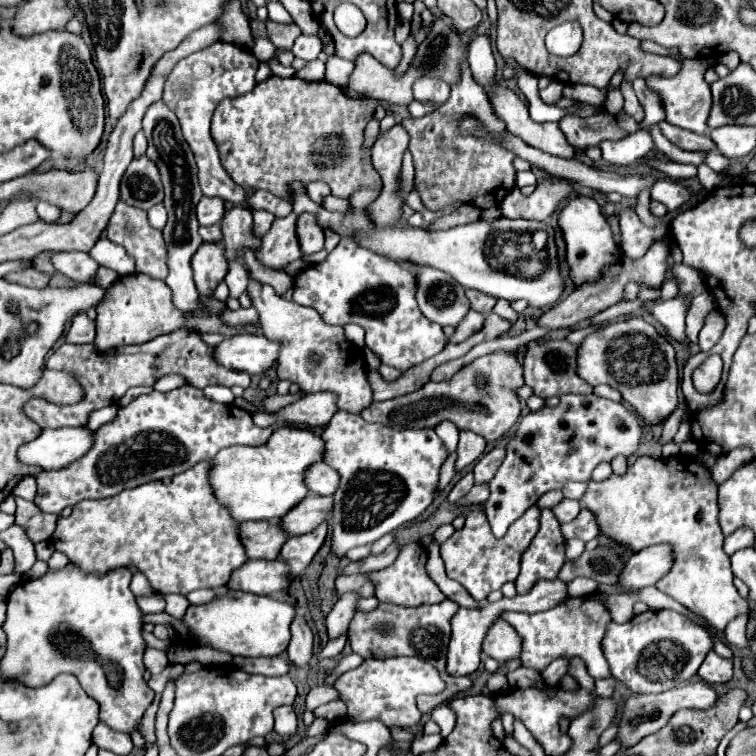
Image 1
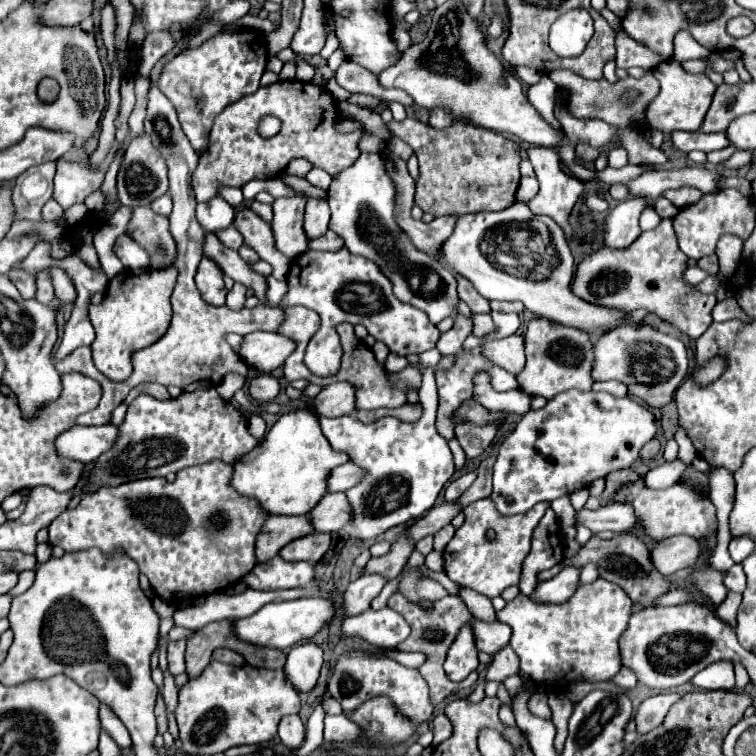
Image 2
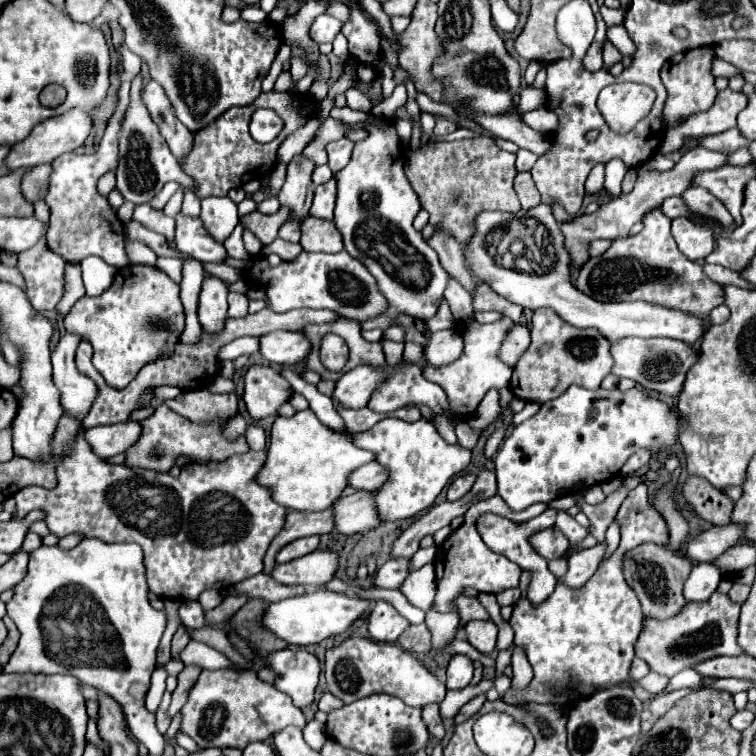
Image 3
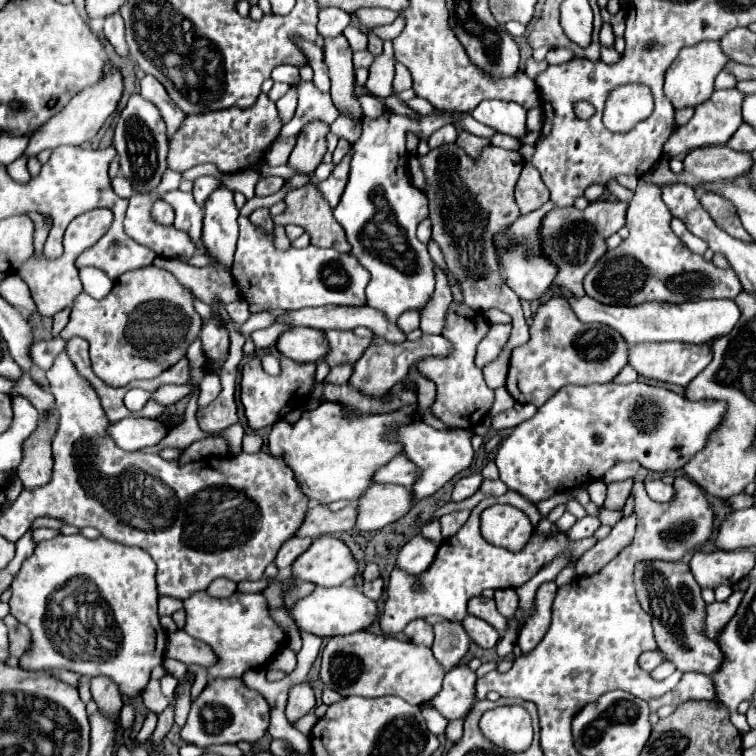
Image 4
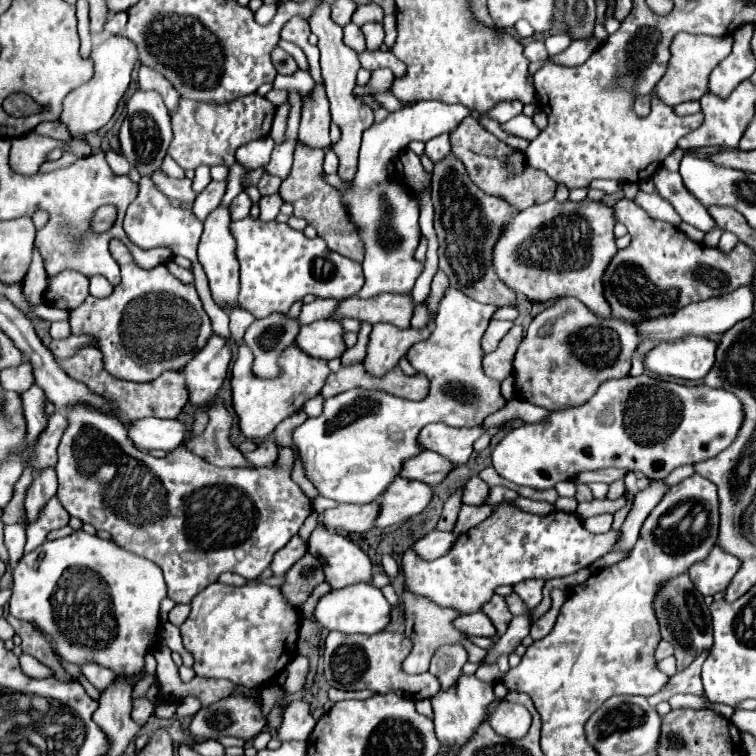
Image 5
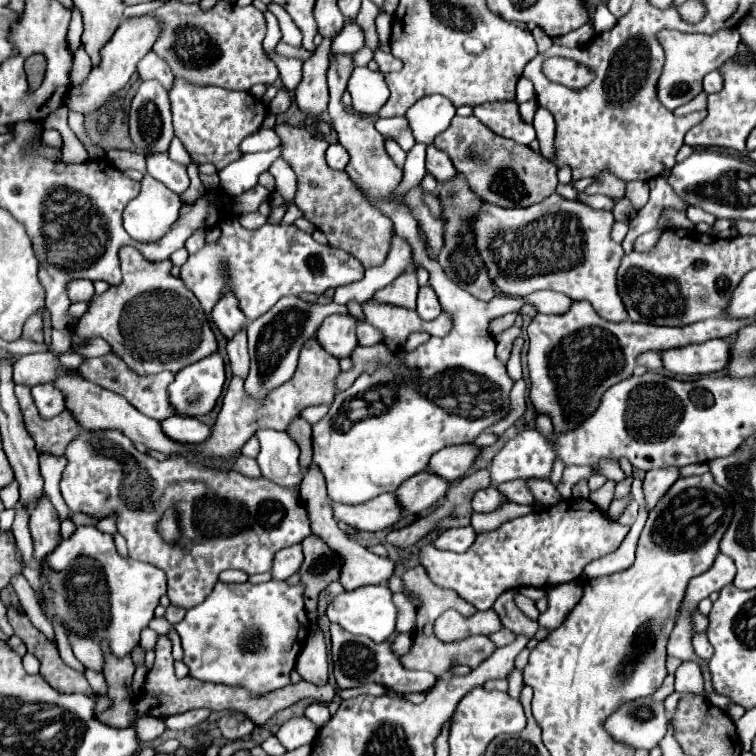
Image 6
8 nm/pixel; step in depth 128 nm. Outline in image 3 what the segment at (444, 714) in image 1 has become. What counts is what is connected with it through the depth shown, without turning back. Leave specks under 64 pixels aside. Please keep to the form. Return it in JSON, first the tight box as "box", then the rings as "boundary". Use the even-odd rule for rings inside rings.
{"box":[422,704,444,740],"boundary":[[[428,704],[428,706],[424,706],[424,708],[422,708],[422,720],[424,720],[428,732],[430,732],[432,736],[436,736],[438,740],[442,740],[442,738],[444,738],[444,724],[442,724],[442,718],[440,718],[438,710],[440,710],[438,704]]]}

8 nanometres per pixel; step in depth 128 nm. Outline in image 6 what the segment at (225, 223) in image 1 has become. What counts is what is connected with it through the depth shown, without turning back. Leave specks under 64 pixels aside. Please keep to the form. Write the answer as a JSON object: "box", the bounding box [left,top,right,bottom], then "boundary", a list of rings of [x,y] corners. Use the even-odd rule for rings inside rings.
{"box":[274,124,394,268],"boundary":[[[280,124],[274,128],[284,144],[282,158],[292,166],[298,176],[298,192],[296,192],[296,206],[304,212],[318,230],[322,230],[330,246],[342,248],[354,258],[362,262],[364,268],[380,266],[390,250],[390,242],[394,236],[394,224],[388,216],[380,214],[376,206],[372,206],[360,188],[348,178],[344,170],[332,170],[326,164],[326,148],[328,142],[324,138],[312,136],[306,128],[294,128]]]}

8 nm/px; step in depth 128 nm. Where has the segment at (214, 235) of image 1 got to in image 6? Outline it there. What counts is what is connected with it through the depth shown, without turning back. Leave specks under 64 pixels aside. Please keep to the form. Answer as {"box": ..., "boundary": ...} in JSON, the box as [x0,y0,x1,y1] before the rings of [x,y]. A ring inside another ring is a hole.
{"box":[180,218,364,320],"boundary":[[[228,218],[220,222],[220,230],[222,230],[222,236],[218,238],[216,244],[204,244],[200,252],[190,254],[180,268],[182,282],[194,292],[194,296],[200,300],[202,310],[206,314],[212,312],[212,308],[222,298],[226,288],[236,296],[238,306],[246,314],[246,318],[256,320],[262,314],[266,314],[282,296],[304,294],[304,292],[322,294],[328,288],[338,288],[364,278],[364,266],[354,256],[350,256],[340,248],[318,244],[310,234],[298,230],[294,224],[278,224],[278,226],[264,224],[258,230],[246,230],[240,226],[238,218]]]}

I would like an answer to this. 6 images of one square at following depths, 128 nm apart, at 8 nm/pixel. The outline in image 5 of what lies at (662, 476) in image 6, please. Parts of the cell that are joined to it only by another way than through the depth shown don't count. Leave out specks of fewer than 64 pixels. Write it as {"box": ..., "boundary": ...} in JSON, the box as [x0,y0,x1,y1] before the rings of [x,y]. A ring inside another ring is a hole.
{"box":[614,480,668,550],"boundary":[[[650,480],[650,486],[640,490],[634,498],[634,506],[622,526],[624,532],[624,540],[620,540],[620,544],[616,544],[614,550],[628,550],[634,546],[640,526],[644,524],[644,520],[648,518],[648,514],[656,508],[656,504],[662,500],[662,496],[668,492],[668,484],[664,480]]]}

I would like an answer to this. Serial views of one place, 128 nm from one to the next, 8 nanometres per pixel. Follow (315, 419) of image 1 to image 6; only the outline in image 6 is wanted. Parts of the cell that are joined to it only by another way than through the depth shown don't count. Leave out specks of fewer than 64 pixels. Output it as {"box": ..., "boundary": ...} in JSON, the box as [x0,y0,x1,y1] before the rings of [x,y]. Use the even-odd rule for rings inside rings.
{"box":[362,300,452,352],"boundary":[[[366,300],[362,302],[362,308],[366,322],[384,332],[384,344],[392,348],[392,352],[404,346],[410,332],[430,332],[432,336],[446,336],[452,330],[452,318],[444,310],[436,320],[422,320],[416,310],[382,304],[378,300]]]}

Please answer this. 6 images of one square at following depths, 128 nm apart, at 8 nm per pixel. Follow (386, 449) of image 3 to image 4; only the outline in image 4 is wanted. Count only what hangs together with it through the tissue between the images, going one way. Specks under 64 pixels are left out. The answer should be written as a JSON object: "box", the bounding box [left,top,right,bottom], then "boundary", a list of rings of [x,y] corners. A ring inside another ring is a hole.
{"box":[390,422,474,500],"boundary":[[[414,422],[410,426],[402,426],[398,432],[390,434],[390,440],[398,440],[404,448],[402,454],[408,456],[418,468],[422,468],[420,480],[412,486],[416,500],[422,500],[436,490],[440,490],[448,480],[452,480],[458,472],[466,470],[472,462],[474,450],[470,444],[472,430],[462,430],[462,428],[448,428],[448,430],[438,430],[428,426],[426,422]]]}

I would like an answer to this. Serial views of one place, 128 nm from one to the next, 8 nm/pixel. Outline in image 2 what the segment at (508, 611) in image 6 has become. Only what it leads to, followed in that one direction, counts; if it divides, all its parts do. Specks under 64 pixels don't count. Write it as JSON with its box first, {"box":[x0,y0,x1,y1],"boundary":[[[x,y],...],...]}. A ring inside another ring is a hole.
{"box":[388,592,474,704],"boundary":[[[396,592],[388,600],[388,606],[406,618],[406,622],[412,626],[411,634],[418,635],[417,637],[408,636],[402,644],[398,644],[398,650],[402,650],[402,652],[426,652],[428,654],[428,662],[422,666],[422,676],[426,678],[426,682],[430,686],[432,704],[442,702],[446,698],[446,673],[442,667],[442,662],[445,661],[446,653],[456,638],[456,634],[460,632],[460,628],[474,620],[472,612],[466,608],[466,604],[458,596],[446,596],[446,598],[438,600],[438,602],[434,602],[434,610],[432,612],[426,612],[418,604],[412,604],[410,600],[406,600],[404,594]]]}

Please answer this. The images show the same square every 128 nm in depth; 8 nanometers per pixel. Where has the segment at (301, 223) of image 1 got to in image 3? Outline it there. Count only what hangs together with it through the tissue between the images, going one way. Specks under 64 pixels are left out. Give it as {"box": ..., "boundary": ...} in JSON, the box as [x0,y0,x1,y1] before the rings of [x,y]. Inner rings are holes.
{"box":[310,176,336,220],"boundary":[[[332,176],[326,184],[320,184],[314,194],[314,204],[310,208],[310,214],[316,218],[332,220],[334,216],[334,204],[336,204],[336,178]]]}

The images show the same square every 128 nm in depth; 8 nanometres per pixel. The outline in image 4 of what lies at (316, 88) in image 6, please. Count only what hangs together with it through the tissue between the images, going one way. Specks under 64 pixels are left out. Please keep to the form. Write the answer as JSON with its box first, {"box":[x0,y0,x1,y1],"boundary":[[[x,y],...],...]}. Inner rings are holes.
{"box":[288,120,330,176],"boundary":[[[310,120],[300,130],[288,164],[298,168],[300,174],[312,176],[316,166],[322,162],[322,156],[326,154],[326,134],[328,132],[330,132],[330,126],[326,122]]]}

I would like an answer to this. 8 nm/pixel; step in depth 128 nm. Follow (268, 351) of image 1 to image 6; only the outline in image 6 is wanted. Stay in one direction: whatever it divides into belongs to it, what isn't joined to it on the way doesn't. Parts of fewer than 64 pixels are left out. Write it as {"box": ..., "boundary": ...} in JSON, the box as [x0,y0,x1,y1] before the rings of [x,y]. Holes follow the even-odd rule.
{"box":[316,314,358,358],"boundary":[[[332,314],[324,320],[316,336],[332,356],[348,358],[352,350],[358,346],[356,324],[358,320],[350,314]]]}

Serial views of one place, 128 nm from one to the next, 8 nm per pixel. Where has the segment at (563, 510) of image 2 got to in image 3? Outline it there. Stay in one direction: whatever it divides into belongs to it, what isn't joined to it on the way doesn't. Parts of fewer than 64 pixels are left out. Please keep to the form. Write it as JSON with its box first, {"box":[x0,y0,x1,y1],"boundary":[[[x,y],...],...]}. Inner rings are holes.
{"box":[556,512,588,560],"boundary":[[[558,512],[558,520],[556,520],[556,528],[560,528],[562,532],[564,532],[564,536],[568,538],[568,542],[570,542],[570,550],[562,556],[564,560],[568,560],[570,556],[572,556],[572,550],[588,536],[588,530],[584,528],[584,526],[580,526],[572,516],[568,516],[566,512]]]}

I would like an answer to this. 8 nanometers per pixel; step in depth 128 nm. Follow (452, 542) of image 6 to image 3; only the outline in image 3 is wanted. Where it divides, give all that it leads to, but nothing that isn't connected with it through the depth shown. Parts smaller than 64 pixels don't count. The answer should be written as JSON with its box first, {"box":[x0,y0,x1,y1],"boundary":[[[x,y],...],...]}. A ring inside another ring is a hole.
{"box":[372,558,410,588],"boundary":[[[390,558],[372,578],[378,588],[400,588],[400,584],[410,574],[410,558]]]}

